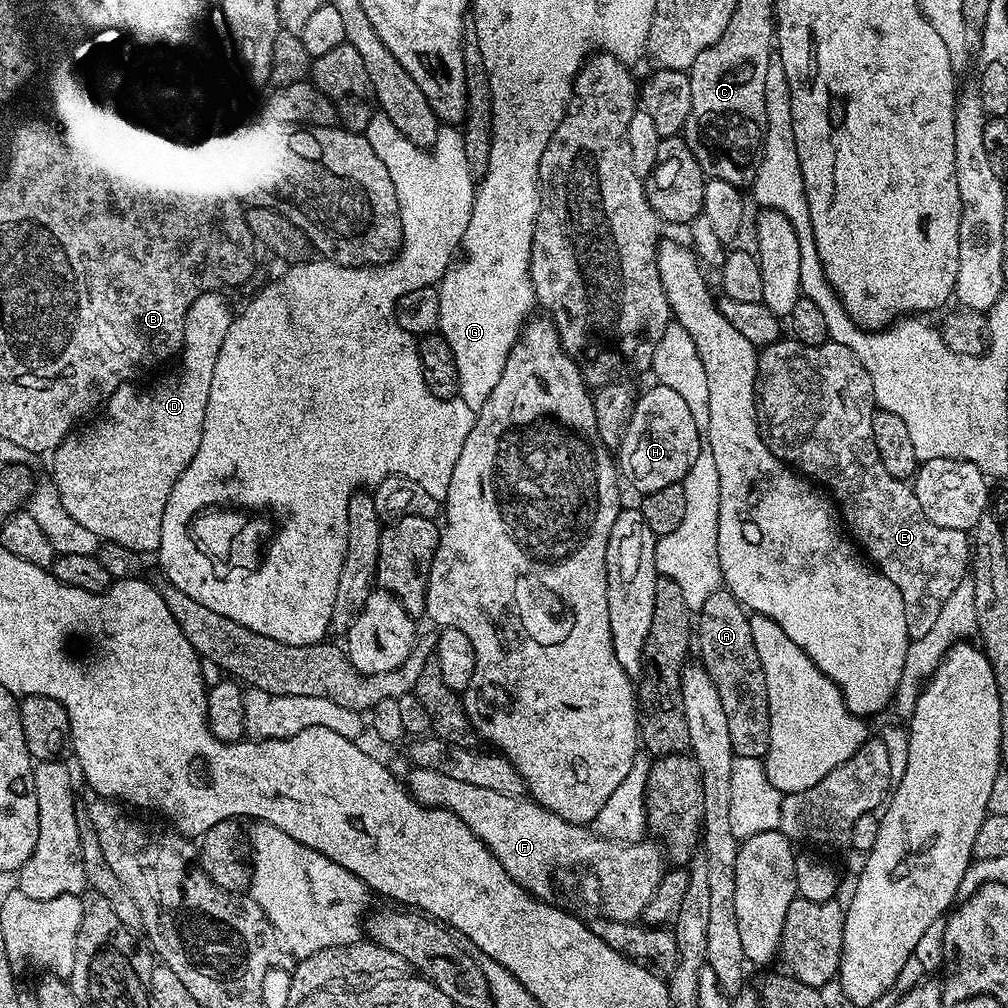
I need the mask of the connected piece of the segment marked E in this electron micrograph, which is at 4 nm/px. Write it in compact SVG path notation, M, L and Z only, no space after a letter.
M781 338L775 344L768 344L765 348L759 349L758 370L756 371L756 395L758 397L756 401L756 416L760 419L760 431L764 434L764 441L768 443L768 449L775 456L779 456L785 464L795 469L795 471L811 478L817 485L827 489L831 499L838 505L839 515L842 517L847 531L854 537L855 543L862 549L865 557L875 564L882 574L886 574L886 578L890 578L890 582L894 582L894 586L898 586L898 590L902 594L902 602L906 602L906 626L908 627L909 641L922 638L924 634L929 633L934 622L937 621L938 614L941 613L942 604L946 602L946 598L969 575L970 536L968 532L963 532L962 530L946 530L945 528L934 526L930 522L930 518L926 518L926 514L922 514L922 506L918 506L918 498L916 493L912 491L911 483L895 480L893 476L886 474L886 466L882 466L880 455L878 454L878 446L874 442L872 413L876 408L876 399L874 398L874 386L870 382L868 364L863 360L859 360L852 353L851 348L841 344L825 342L818 346L806 346L802 341L795 338Z

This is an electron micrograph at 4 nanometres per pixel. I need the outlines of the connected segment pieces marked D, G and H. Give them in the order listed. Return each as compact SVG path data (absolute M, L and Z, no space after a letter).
M223 291L207 292L196 299L194 306L190 306L184 327L184 347L178 356L180 365L173 376L149 388L135 388L137 385L132 382L118 386L107 404L103 405L100 420L93 419L84 426L89 428L81 427L69 432L67 438L51 453L50 480L62 498L62 506L66 506L70 518L82 522L82 526L100 537L101 541L118 542L118 546L126 546L126 550L141 554L155 553L159 549L162 514L166 510L170 490L174 490L174 482L178 482L182 470L186 470L194 454L198 454L206 418L206 402L210 402L214 362L218 362L218 350L222 350L222 342L226 342L226 334L230 334L234 319L234 311L224 296L227 295Z
M508 180L502 192L481 190L477 187L470 222L459 246L462 255L445 272L438 285L442 335L450 342L450 350L454 350L454 362L458 366L458 396L470 406L484 404L488 395L494 391L494 386L498 386L498 378L502 378L504 369L504 357L510 354L517 338L520 337L521 328L533 315L536 291L532 288L532 275L528 271L534 226L539 213L540 186L516 184L514 180Z
M656 382L653 388L637 395L634 418L630 418L626 438L618 449L618 468L632 479L640 494L647 494L662 490L662 486L681 483L690 466L694 466L694 458L698 458L701 447L702 433L694 426L686 402L675 390L670 390L670 386Z

